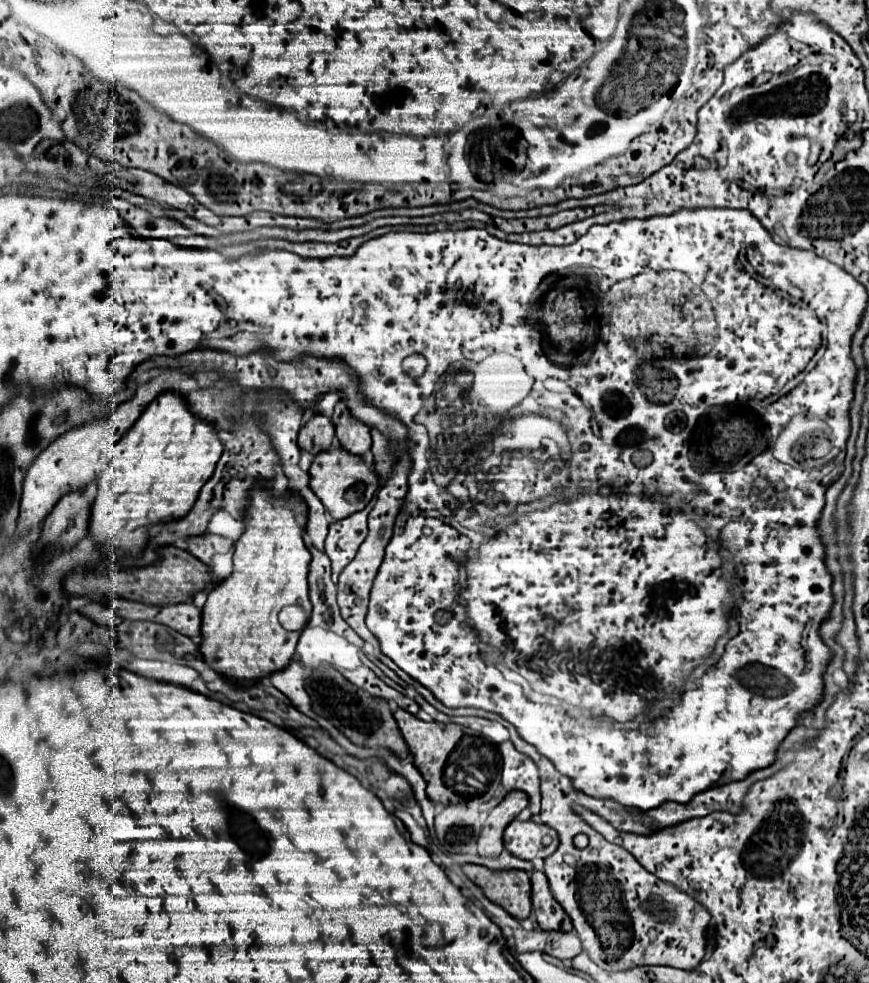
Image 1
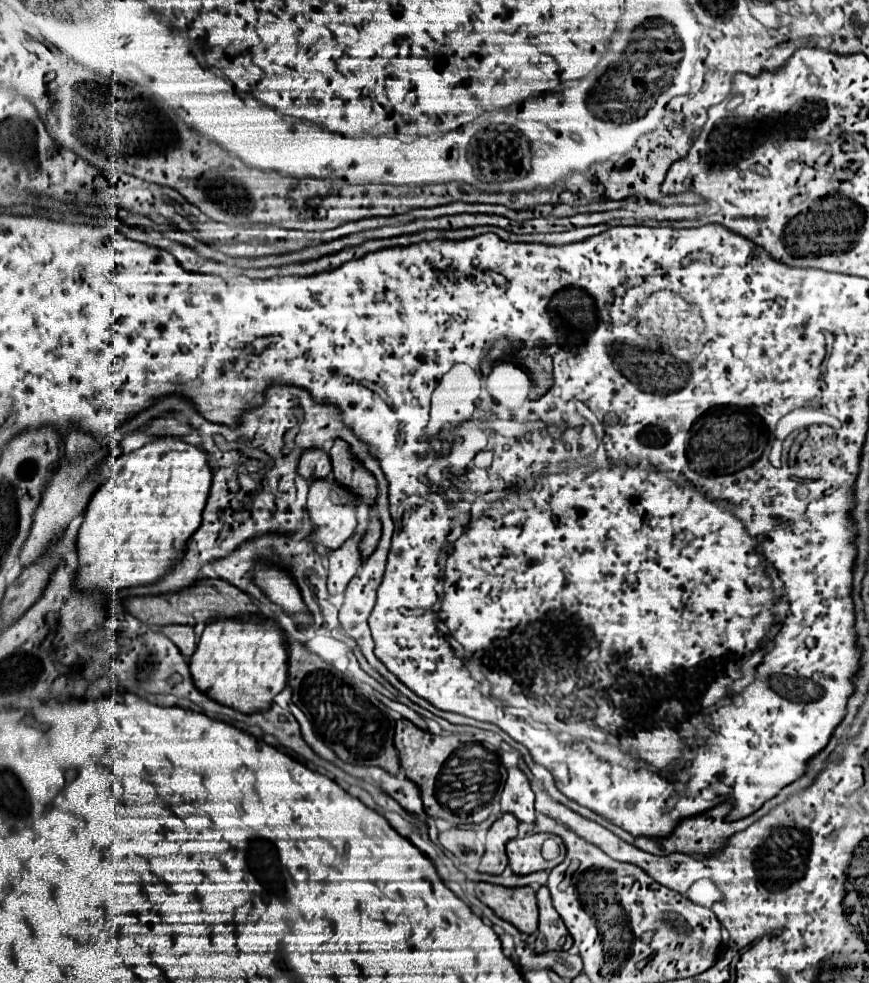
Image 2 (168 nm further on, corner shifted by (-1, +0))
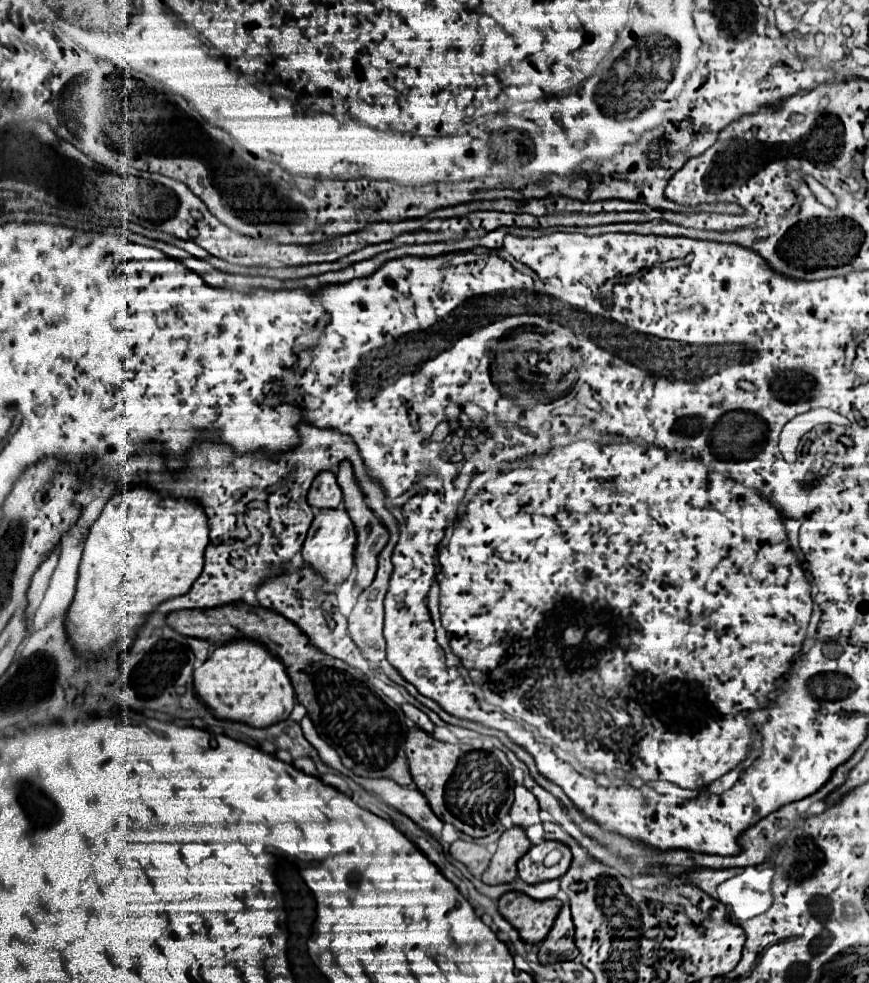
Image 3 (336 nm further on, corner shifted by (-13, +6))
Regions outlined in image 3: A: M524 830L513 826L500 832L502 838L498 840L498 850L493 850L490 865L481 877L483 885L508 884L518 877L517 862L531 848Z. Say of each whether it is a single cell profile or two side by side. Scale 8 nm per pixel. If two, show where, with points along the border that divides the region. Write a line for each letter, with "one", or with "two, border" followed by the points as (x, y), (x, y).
A: one

